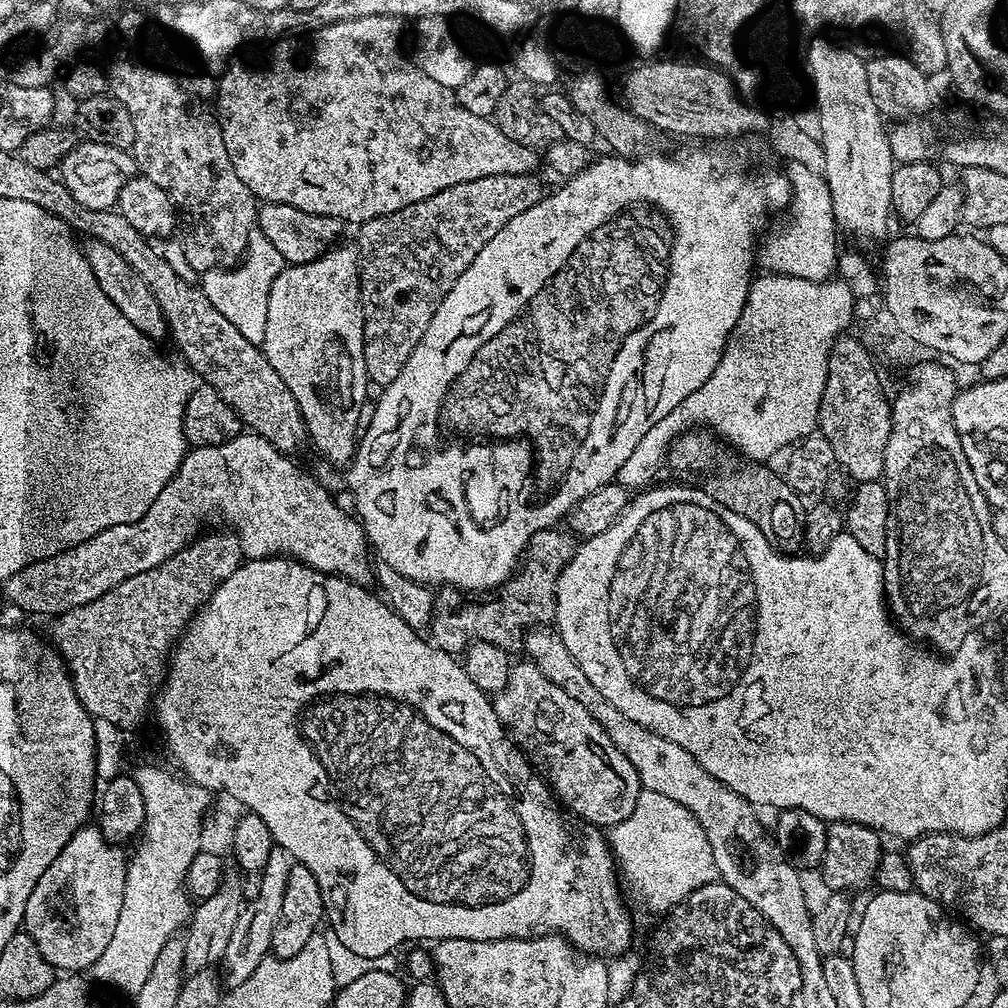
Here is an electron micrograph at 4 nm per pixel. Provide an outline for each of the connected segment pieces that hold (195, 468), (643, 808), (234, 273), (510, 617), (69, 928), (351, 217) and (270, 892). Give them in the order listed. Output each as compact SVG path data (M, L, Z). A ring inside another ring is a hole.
M251 430L241 431L233 440L221 444L192 448L185 452L180 469L139 513L140 520L133 519L131 522L104 528L82 542L33 560L2 581L4 596L14 607L21 608L24 612L59 618L63 612L86 606L86 602L94 602L94 598L102 598L106 590L114 590L114 586L126 578L134 578L134 574L162 566L166 558L201 535L200 523L204 519L208 519L212 526L219 525L216 524L219 520L225 520L228 523L225 525L239 538L240 551L248 560L263 560L281 555L298 560L319 572L345 576L355 584L367 585L373 579L374 568L371 563L368 565L370 545L364 534L364 525L351 511L343 512L335 504L337 501L334 496L316 483L309 473L307 476L292 459L291 455L279 452L270 441Z
M641 791L634 814L611 829L610 847L627 891L632 891L652 912L667 913L676 904L682 903L692 891L717 879L716 867L708 853L708 839L704 837L700 823L694 814L690 814L690 810L686 810L686 806L674 802L674 798L666 798L666 794Z
M255 228L247 242L247 250L242 254L242 261L237 266L217 266L201 273L200 287L210 302L238 327L247 341L263 345L270 288L285 267L286 262L282 254L271 245L259 228Z
M563 527L538 530L538 534L534 534L528 543L522 563L495 593L496 600L468 598L461 608L456 604L439 605L432 618L431 643L455 657L467 649L470 638L490 642L499 648L515 649L515 644L519 645L529 630L551 625L555 621L556 580L560 577L560 571L574 558L577 547L577 537Z
M81 826L62 846L58 858L50 862L46 874L38 878L30 898L24 904L23 931L34 940L42 958L54 970L64 974L80 974L91 969L102 958L102 950L110 943L114 926L118 926L118 914L122 910L124 883L128 877L128 860L123 847L110 842L99 827Z
M398 16L350 18L346 22L334 22L330 26L309 32L303 38L289 38L271 45L267 49L268 57L261 64L229 63L226 71L219 77L220 93L216 100L214 96L214 111L220 121L222 142L226 142L226 154L230 154L230 162L234 162L238 178L246 182L257 201L294 206L310 214L322 214L343 220L349 225L359 226L370 218L394 214L394 210L402 210L414 202L422 202L422 198L430 198L462 182L474 182L478 178L494 174L531 176L538 172L537 169L542 166L539 149L526 146L522 142L514 142L514 138L506 138L495 119L462 110L453 89L442 86L442 82L434 82L430 75L423 72L419 63L411 60L411 64L400 53L400 24L402 20Z
M274 844L270 850L270 858L266 860L266 866L261 873L260 891L254 899L247 901L242 908L242 912L238 916L238 920L234 925L232 935L226 946L225 954L222 959L222 967L225 972L222 972L222 978L227 989L236 988L242 982L250 978L254 970L258 968L261 962L271 951L271 944L274 932L274 925L278 922L279 911L282 910L283 895L286 892L286 881L289 878L289 870L292 865L291 857L280 845Z

